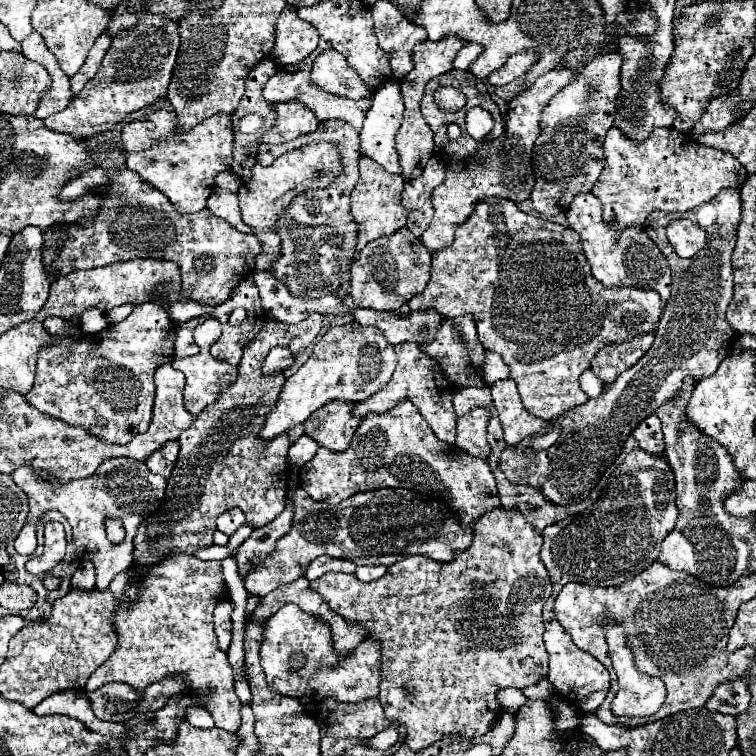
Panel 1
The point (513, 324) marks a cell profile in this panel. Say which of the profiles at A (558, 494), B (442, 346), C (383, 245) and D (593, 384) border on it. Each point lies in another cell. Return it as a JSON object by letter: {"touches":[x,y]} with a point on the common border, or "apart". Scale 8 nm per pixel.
{"A":{"touches":[569,409]},"B":{"touches":[474,325]},"C":{"touches":[426,284]},"D":{"touches":[579,383]}}

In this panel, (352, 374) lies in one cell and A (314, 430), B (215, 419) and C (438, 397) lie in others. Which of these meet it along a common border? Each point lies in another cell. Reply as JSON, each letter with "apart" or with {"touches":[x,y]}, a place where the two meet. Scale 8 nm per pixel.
{"A":{"touches":[324,404]},"B":{"touches":[266,418]},"C":{"touches":[386,382]}}

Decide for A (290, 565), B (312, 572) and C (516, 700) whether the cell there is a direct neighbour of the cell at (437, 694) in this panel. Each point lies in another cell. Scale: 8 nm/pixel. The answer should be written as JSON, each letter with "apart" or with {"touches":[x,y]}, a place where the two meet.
{"A":{"touches":[432,558]},"B":{"touches":[332,571]},"C":{"touches":[500,689]}}

